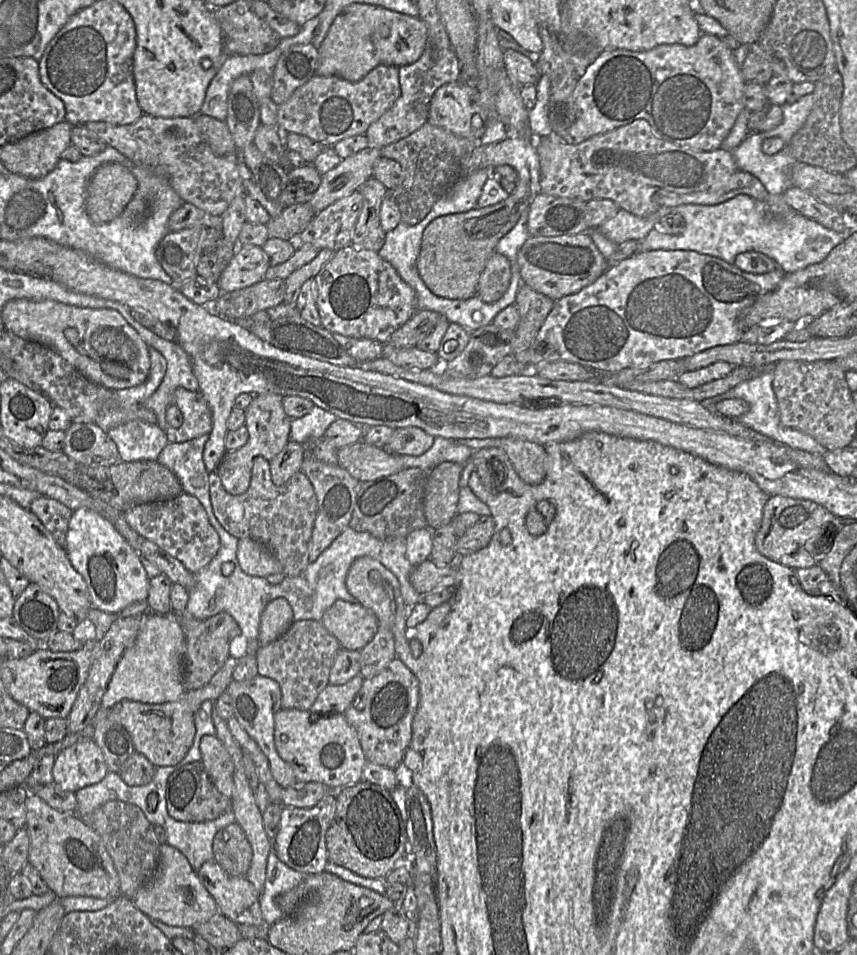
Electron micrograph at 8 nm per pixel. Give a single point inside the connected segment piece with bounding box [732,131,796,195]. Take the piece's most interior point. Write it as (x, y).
(773, 171)

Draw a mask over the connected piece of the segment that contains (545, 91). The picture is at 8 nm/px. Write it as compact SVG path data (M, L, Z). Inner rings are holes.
M547 75L541 76L536 83L536 88L536 103L534 107L529 110L528 114L528 130L531 138L535 140L553 134L547 111L550 95L549 77Z

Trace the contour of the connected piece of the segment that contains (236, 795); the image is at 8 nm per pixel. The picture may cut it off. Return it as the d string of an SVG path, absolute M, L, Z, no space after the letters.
M216 703L212 714L212 721L216 729L215 736L222 742L222 744L230 754L234 764L234 774L233 774L234 790L231 796L231 811L235 815L236 823L238 823L241 826L244 833L246 834L246 837L251 845L253 852L251 865L245 877L252 883L255 889L259 892L259 895L261 895L264 882L266 879L267 860L270 852L272 851L272 840L268 837L265 831L263 825L262 812L257 806L255 792L249 786L249 783L245 775L244 764L243 764L243 751L240 745L232 736L228 728L227 722L223 720L217 713Z

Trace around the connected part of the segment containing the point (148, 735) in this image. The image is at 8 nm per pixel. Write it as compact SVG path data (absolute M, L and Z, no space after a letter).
M230 657L212 679L201 688L186 690L176 701L162 704L122 700L108 709L109 719L123 725L129 732L135 752L144 755L155 767L175 766L187 754L196 733L195 714L205 701L215 702L227 691L238 660Z

